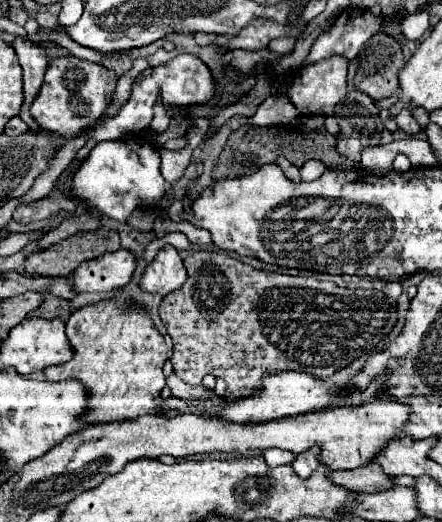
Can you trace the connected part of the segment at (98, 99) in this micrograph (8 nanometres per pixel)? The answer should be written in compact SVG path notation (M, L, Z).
M77 56L53 58L45 72L41 92L37 94L37 100L33 100L31 104L31 116L47 132L55 132L65 138L77 136L83 128L95 124L99 116L105 112L105 108L111 104L115 84L117 74L101 64L81 60Z

